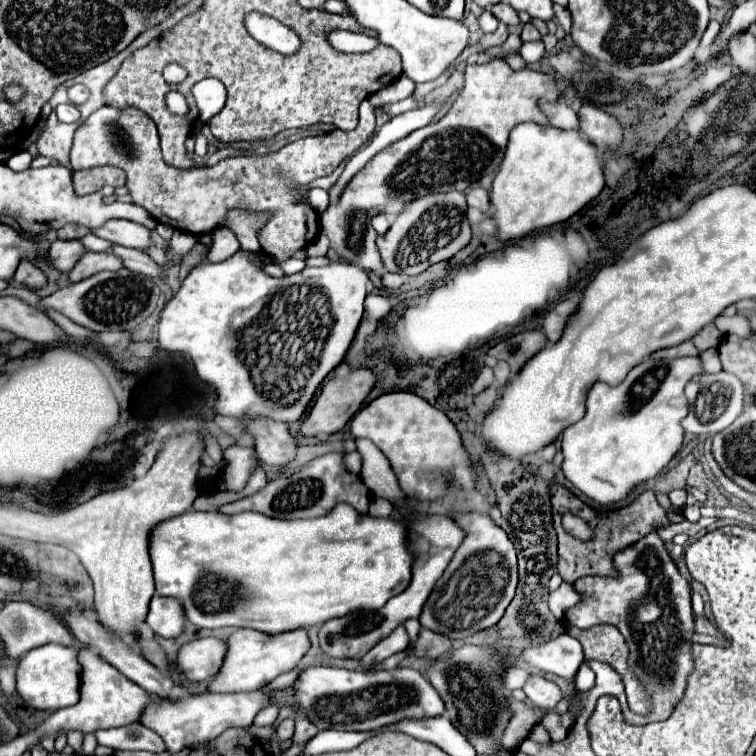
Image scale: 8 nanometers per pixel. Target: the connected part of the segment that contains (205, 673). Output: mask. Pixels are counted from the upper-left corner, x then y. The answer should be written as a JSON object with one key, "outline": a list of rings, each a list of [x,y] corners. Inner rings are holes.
{"outline":[[[215,637],[191,641],[189,645],[183,645],[179,649],[175,667],[189,683],[207,681],[209,677],[217,675],[225,649],[227,649],[225,641],[215,639]]]}

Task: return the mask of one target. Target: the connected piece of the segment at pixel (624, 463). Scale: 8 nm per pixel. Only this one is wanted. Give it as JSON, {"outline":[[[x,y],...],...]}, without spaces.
{"outline":[[[683,357],[683,359],[663,359],[663,361],[643,361],[635,365],[625,381],[617,387],[609,387],[607,383],[597,383],[587,393],[587,413],[581,421],[573,423],[565,429],[561,451],[563,451],[563,475],[577,487],[583,495],[595,501],[599,507],[609,507],[627,499],[627,495],[647,479],[657,477],[665,465],[675,457],[675,453],[683,447],[685,429],[681,421],[687,415],[687,397],[683,393],[685,385],[693,375],[701,373],[699,357]]]}

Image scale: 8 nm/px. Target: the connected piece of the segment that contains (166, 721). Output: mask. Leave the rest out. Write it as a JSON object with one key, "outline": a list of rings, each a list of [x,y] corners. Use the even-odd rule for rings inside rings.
{"outline":[[[249,691],[249,693],[233,693],[233,695],[185,695],[177,697],[177,701],[161,701],[161,697],[153,697],[153,705],[145,709],[145,717],[141,723],[155,733],[161,735],[167,749],[177,753],[185,747],[195,747],[203,741],[211,741],[221,735],[227,727],[249,727],[253,725],[255,715],[271,703],[269,693],[265,691]]]}

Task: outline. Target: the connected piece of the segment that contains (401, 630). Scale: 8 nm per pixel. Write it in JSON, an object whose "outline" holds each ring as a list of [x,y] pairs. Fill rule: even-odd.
{"outline":[[[399,625],[389,637],[385,637],[383,641],[379,641],[369,653],[365,653],[365,655],[361,657],[361,661],[367,663],[367,665],[369,665],[369,663],[383,661],[383,659],[387,659],[387,657],[391,657],[391,655],[395,655],[395,653],[399,653],[399,651],[405,651],[407,645],[409,645],[409,635],[407,635],[405,627]]]}

